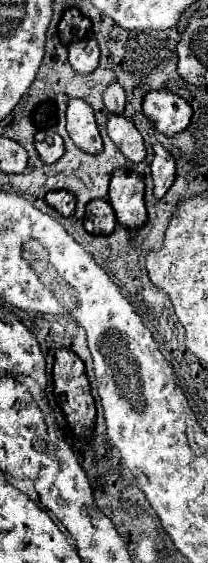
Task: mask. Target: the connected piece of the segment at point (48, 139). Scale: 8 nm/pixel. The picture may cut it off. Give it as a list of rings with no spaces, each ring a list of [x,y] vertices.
[[[40,130],[36,134],[36,150],[40,154],[40,160],[46,164],[56,162],[64,154],[64,140],[54,130]]]

